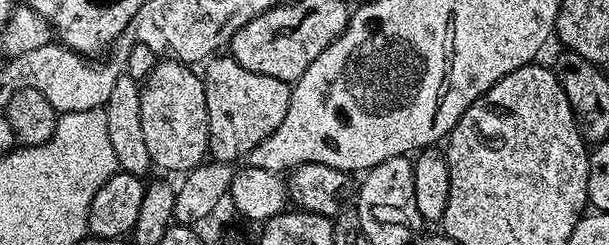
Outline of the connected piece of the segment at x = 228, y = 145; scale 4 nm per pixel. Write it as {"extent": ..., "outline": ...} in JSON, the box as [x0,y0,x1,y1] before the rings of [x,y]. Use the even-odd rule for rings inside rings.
{"extent":[202,53,292,164],"outline":[[[224,53],[207,60],[204,69],[202,78],[208,114],[208,155],[227,164],[231,164],[232,159],[243,160],[254,145],[262,145],[262,141],[266,141],[266,137],[282,125],[282,117],[286,117],[286,109],[290,105],[292,88],[278,81],[278,77],[266,77],[238,65],[235,59]]]}

